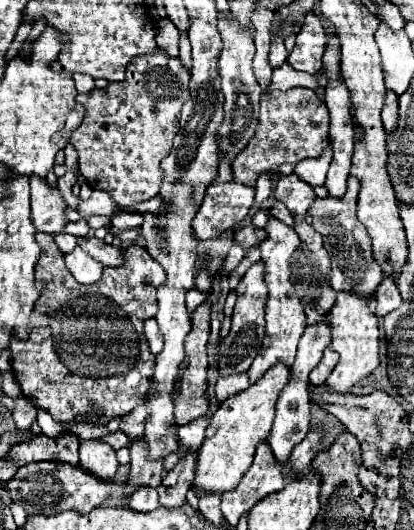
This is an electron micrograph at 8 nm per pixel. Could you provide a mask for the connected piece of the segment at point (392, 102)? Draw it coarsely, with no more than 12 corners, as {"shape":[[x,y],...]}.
{"shape":[[386,93],[382,121],[386,137],[398,125],[398,95]]}

